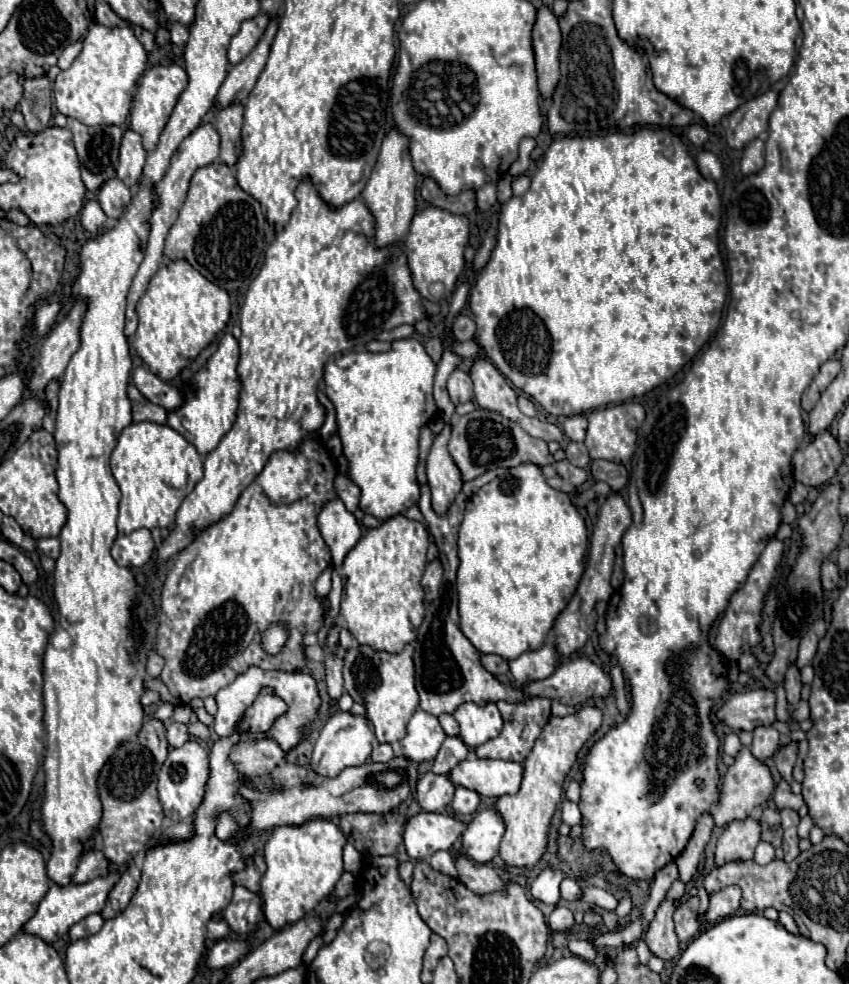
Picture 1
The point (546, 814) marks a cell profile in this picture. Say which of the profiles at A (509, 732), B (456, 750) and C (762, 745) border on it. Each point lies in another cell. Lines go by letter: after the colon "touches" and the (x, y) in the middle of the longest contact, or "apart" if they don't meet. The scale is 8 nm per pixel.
A: touches (536, 739)
B: apart
C: apart

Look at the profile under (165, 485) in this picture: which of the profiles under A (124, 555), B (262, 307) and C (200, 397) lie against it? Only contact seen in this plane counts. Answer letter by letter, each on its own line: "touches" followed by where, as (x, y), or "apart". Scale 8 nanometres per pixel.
A: touches (134, 530)
B: touches (188, 493)
C: touches (185, 439)

